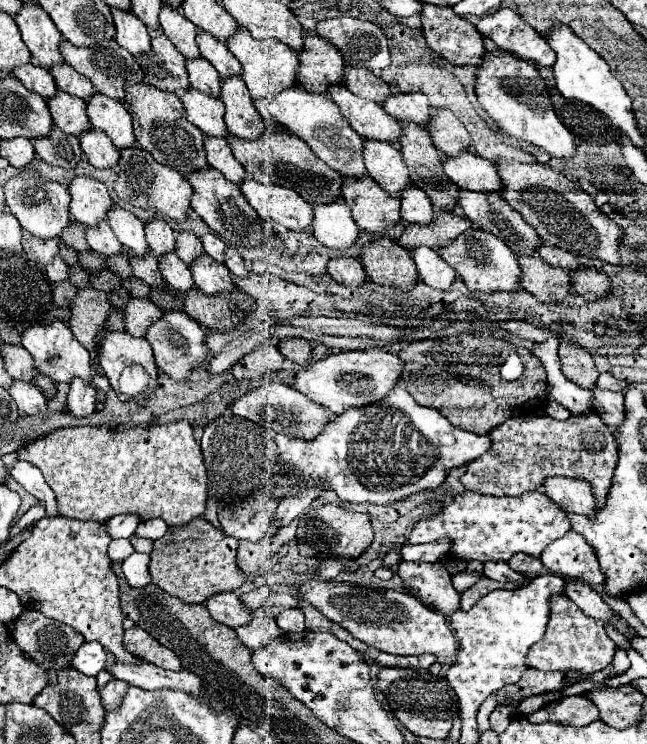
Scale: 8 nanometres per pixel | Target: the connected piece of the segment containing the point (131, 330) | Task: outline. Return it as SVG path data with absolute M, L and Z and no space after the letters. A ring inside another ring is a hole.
M131 299L125 309L125 329L133 337L145 337L153 321L159 321L163 311L149 299Z

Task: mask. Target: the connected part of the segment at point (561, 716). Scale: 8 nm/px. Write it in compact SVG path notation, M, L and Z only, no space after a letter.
M573 695L573 697L563 697L559 701L547 703L543 709L527 715L527 719L533 723L559 721L559 723L583 727L599 719L599 709L591 699L583 695Z

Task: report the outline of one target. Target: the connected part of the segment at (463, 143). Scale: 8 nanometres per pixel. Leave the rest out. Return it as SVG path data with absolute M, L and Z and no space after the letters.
M437 109L433 113L433 123L427 127L435 147L443 151L447 157L457 157L471 147L471 139L463 123L445 109Z

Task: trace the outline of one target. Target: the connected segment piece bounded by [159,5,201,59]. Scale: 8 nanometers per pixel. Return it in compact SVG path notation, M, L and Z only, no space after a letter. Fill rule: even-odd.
M165 7L161 9L159 15L159 23L163 27L163 33L171 39L171 43L179 49L179 53L183 53L187 59L199 59L199 45L197 45L197 27L193 23L189 23L189 19L185 19L179 11Z

